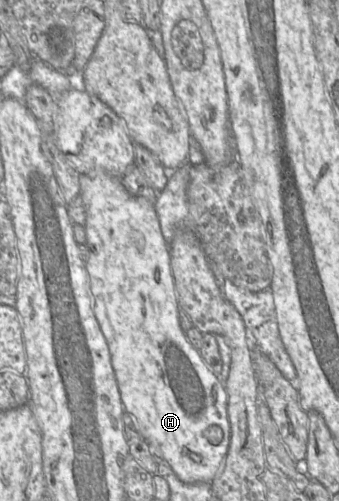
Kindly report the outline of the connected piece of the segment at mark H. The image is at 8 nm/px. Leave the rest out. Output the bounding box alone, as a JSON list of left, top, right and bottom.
[79,173,230,483]

